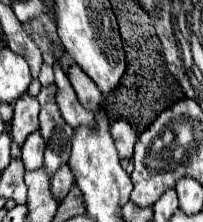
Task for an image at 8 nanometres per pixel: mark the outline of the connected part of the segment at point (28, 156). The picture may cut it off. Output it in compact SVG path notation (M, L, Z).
M39 131L31 133L21 147L25 169L39 169L43 165L43 151L45 151L45 141L41 133Z

